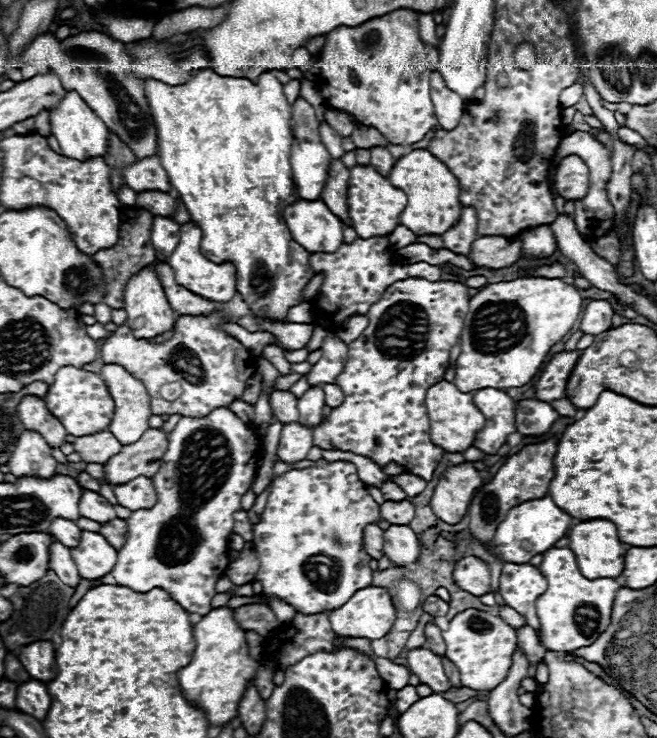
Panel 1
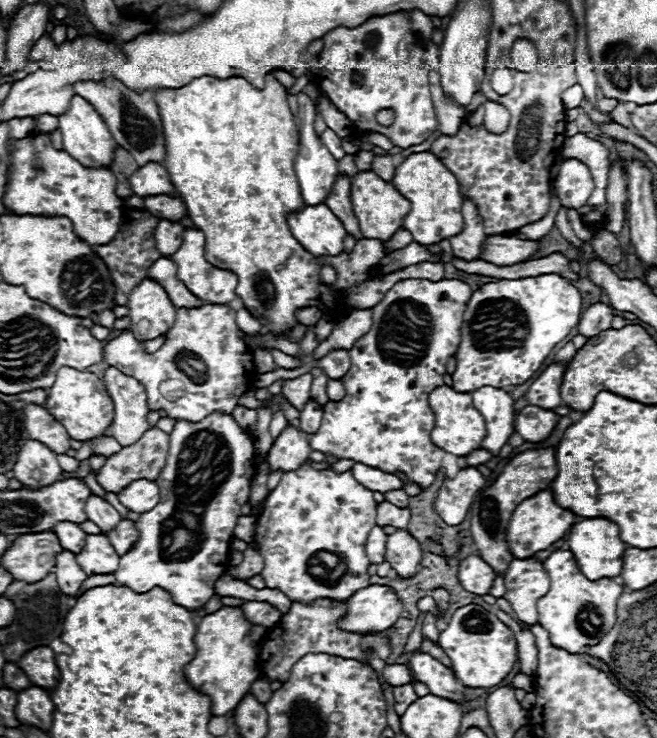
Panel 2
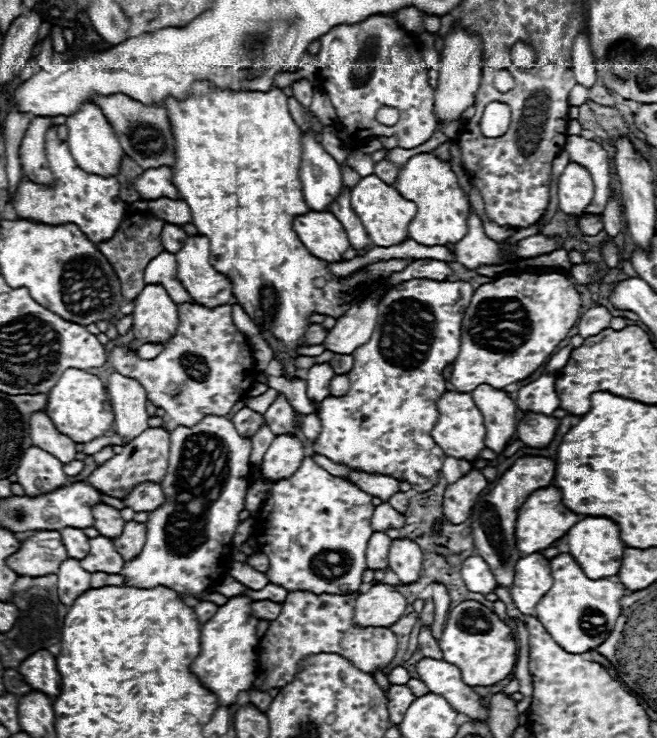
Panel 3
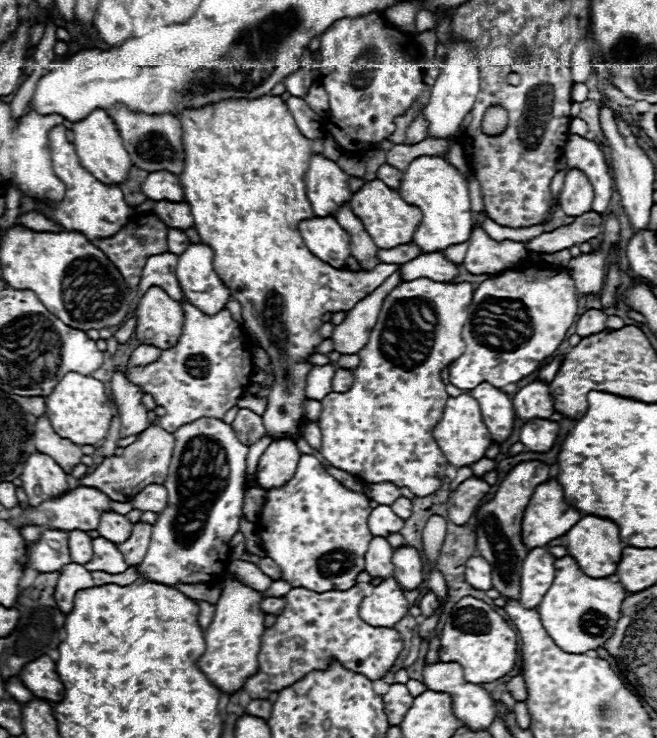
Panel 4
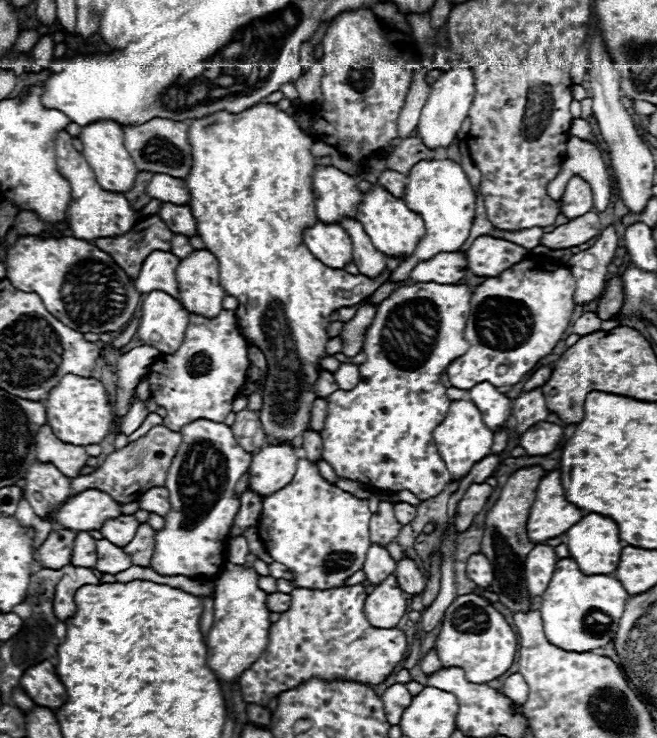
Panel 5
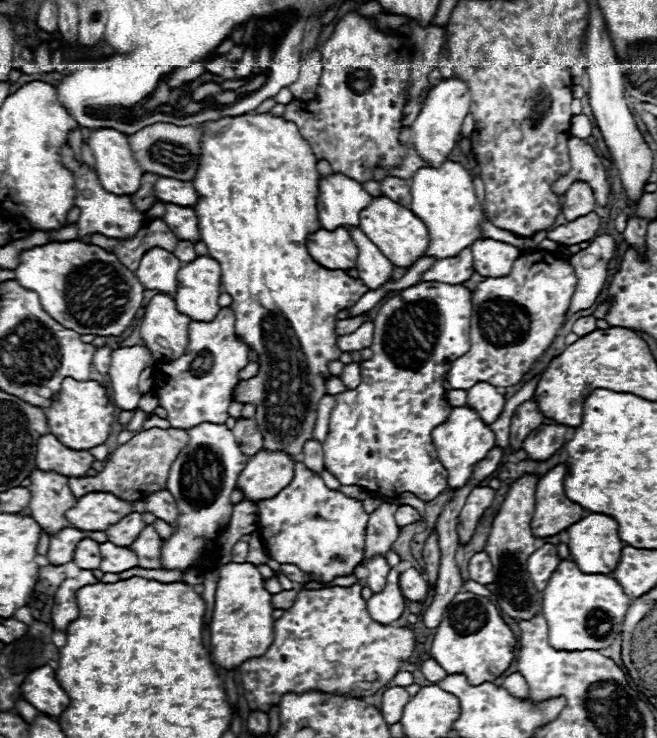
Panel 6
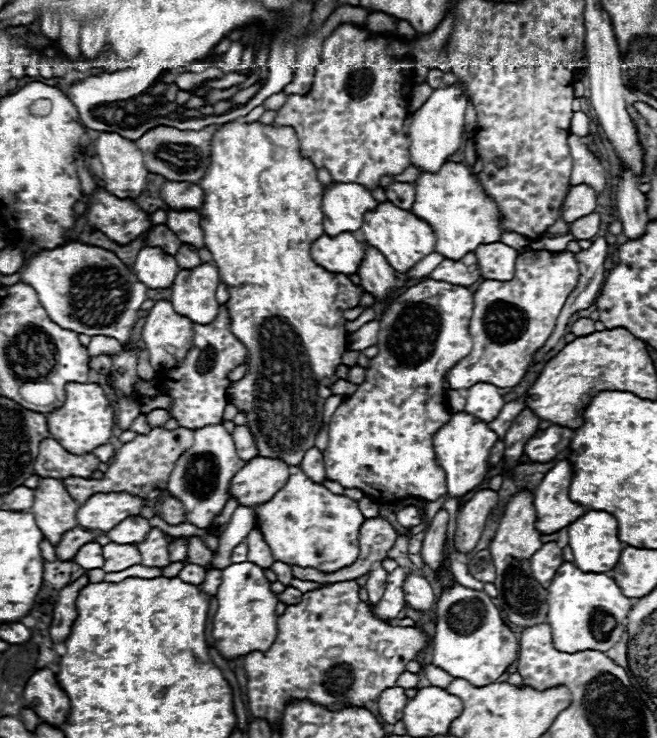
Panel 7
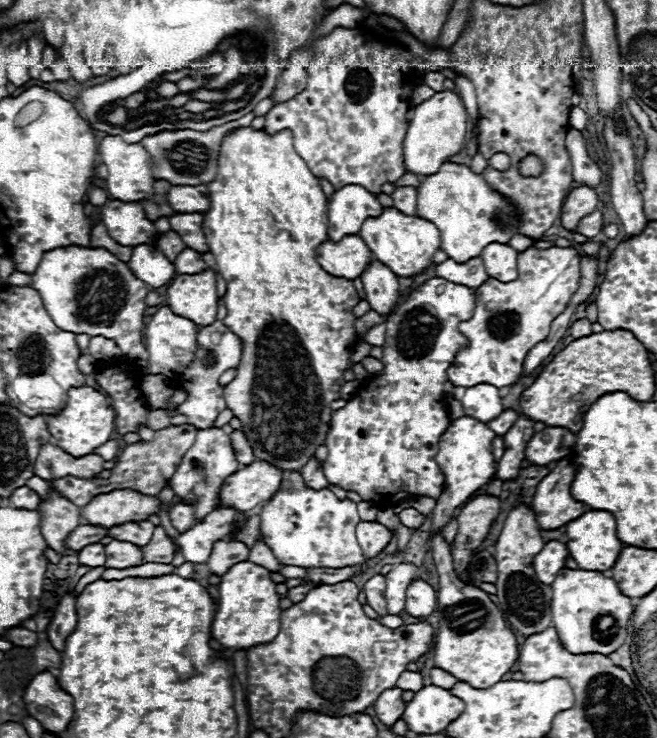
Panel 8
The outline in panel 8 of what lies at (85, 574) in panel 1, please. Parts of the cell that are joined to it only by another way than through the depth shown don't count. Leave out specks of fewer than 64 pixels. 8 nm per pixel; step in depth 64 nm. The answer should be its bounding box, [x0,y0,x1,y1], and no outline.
[104,540,142,568]

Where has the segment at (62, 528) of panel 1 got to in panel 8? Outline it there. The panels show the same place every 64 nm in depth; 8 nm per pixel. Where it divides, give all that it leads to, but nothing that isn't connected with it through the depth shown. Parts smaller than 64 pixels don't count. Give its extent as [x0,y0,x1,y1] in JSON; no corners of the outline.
[78,542,106,568]

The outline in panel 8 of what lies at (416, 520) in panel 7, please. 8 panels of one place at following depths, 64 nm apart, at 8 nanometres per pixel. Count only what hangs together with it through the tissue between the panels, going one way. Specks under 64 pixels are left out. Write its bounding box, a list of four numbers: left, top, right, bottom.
[398,508,424,528]

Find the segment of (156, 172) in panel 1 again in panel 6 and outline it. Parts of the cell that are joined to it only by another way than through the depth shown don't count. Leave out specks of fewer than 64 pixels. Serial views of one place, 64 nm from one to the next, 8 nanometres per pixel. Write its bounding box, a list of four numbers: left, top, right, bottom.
[154,176,198,206]

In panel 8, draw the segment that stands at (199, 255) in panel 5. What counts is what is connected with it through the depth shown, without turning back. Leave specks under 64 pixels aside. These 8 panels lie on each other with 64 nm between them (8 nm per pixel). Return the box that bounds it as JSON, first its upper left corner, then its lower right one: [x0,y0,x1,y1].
[168,268,216,326]

